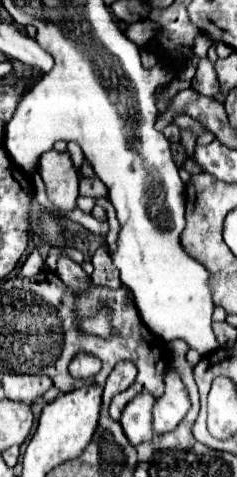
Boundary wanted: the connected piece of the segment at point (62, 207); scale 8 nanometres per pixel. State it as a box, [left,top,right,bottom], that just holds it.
[39,150,79,214]

